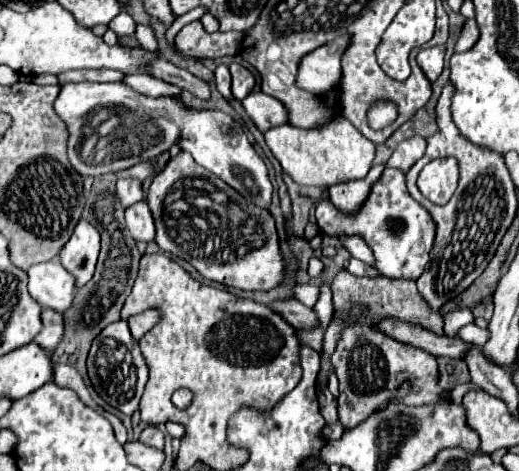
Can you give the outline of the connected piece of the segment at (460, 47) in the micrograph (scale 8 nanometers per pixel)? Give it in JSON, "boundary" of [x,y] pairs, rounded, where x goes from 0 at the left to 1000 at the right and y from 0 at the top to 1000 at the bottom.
{"boundary":[[[900,40],[888,70],[884,70],[884,83],[877,91],[877,113],[896,113],[904,108],[923,83],[923,62],[919,62],[919,49],[911,40]]]}

